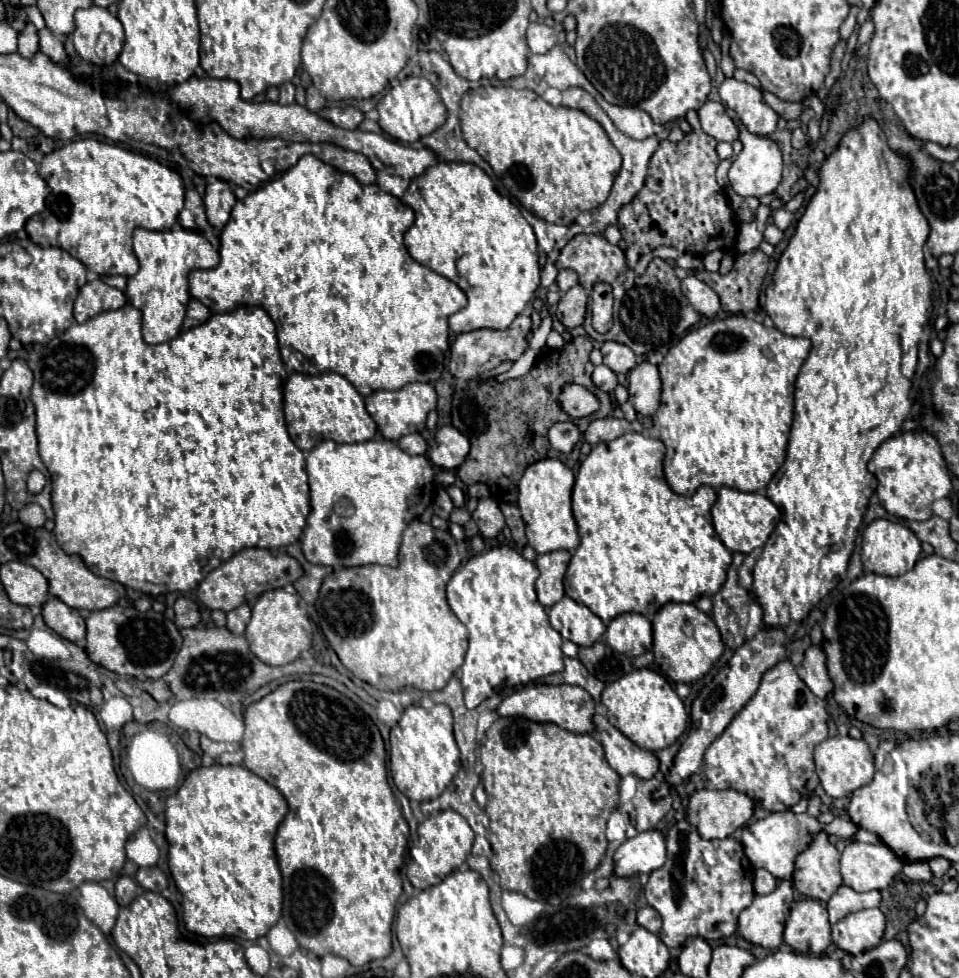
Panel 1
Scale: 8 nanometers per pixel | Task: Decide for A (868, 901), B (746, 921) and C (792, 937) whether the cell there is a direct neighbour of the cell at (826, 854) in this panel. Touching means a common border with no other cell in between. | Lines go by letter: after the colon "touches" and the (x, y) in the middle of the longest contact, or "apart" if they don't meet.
A: touches (833, 893)
B: touches (793, 887)
C: touches (814, 898)

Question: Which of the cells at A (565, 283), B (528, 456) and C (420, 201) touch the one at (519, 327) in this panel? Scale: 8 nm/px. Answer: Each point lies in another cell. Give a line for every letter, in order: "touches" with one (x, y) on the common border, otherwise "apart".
A: apart
B: touches (469, 379)
C: touches (492, 328)

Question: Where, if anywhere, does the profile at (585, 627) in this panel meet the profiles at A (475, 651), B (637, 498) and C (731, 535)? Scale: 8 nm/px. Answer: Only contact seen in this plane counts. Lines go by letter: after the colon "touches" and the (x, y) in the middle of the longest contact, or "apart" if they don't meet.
A: touches (552, 626)
B: touches (593, 612)
C: apart

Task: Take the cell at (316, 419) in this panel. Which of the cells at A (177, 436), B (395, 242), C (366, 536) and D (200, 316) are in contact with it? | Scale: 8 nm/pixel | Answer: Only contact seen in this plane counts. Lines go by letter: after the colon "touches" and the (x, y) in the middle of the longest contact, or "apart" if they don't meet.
A: touches (285, 419)
B: touches (332, 372)
C: touches (341, 442)
D: apart

